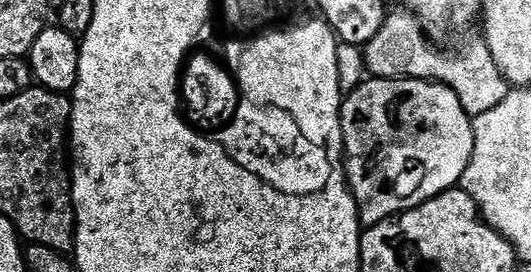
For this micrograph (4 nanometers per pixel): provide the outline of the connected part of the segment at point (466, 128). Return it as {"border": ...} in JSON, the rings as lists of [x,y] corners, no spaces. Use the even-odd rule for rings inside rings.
{"border":[[[370,77],[368,81],[362,86],[355,87],[350,94],[348,91],[341,104],[341,144],[345,181],[349,183],[349,190],[357,201],[357,214],[361,218],[362,227],[365,228],[392,218],[395,214],[401,214],[404,210],[414,210],[416,206],[421,206],[427,200],[439,196],[444,190],[454,189],[460,183],[473,151],[473,118],[463,108],[463,104],[459,104],[459,98],[455,96],[455,92],[451,92],[451,88],[438,82],[424,82],[418,78]]]}

